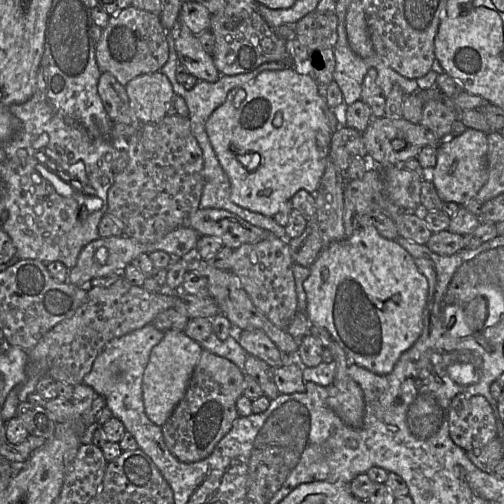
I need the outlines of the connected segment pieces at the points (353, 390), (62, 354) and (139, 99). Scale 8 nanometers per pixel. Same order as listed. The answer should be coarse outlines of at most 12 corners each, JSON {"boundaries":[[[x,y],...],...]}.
{"boundaries":[[[326,329],[311,332],[331,351],[337,371],[327,405],[346,425],[361,428],[365,409],[351,363]],[[125,278],[89,287],[27,357],[77,386],[109,341],[173,308]],[[160,71],[125,89],[141,124],[161,121],[175,96]]]}

